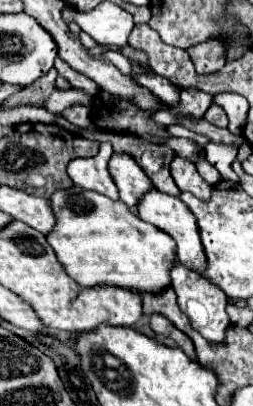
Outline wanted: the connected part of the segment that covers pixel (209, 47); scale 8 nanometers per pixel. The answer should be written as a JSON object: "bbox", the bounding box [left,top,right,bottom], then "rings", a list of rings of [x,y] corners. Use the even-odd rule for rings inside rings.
{"bbox":[189,39,225,73],"rings":[[[219,39],[199,43],[189,49],[197,73],[213,73],[225,65],[225,43]]]}

